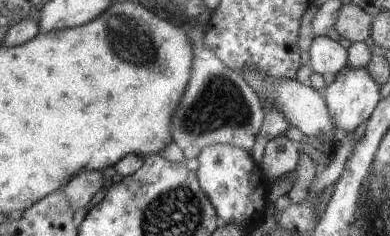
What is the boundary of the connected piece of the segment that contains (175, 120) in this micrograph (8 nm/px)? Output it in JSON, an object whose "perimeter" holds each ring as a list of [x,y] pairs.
{"perimeter":[[[197,27],[190,35],[194,41],[193,66],[186,91],[171,117],[172,140],[182,150],[189,145],[202,149],[214,144],[228,144],[250,152],[262,125],[264,107],[240,73],[230,69],[203,44],[204,34],[204,29]]]}

